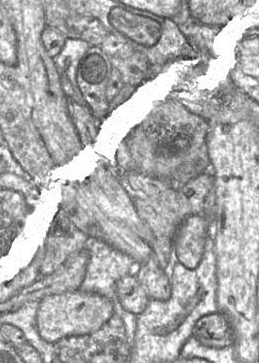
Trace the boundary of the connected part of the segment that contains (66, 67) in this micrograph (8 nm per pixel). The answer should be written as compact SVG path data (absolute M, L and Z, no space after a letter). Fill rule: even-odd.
M67 39L61 54L55 58L59 71L68 79L74 89L74 99L78 104L89 107L81 95L77 85L77 74L81 64L94 53L85 42L75 39Z

